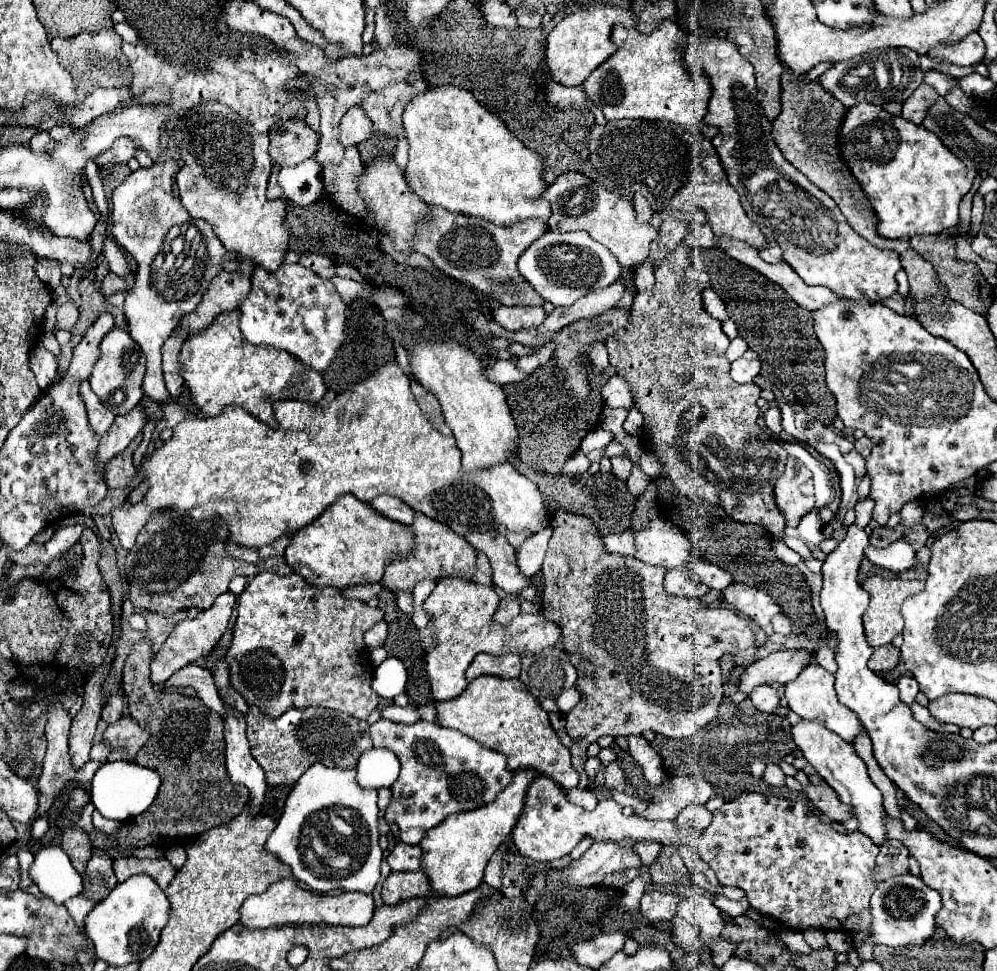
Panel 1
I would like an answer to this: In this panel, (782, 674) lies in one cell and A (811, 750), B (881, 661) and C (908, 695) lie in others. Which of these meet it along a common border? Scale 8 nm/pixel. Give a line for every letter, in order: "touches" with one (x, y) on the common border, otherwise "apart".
A: apart
B: apart
C: apart

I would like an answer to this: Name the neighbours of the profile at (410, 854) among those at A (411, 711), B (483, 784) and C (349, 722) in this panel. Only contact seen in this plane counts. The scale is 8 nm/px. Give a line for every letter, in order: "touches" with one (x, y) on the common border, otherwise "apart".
A: apart
B: touches (406, 843)
C: apart

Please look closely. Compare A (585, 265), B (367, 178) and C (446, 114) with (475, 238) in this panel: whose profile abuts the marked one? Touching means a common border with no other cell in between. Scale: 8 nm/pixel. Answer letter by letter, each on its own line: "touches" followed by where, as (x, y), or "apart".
A: touches (521, 255)
B: touches (415, 227)
C: touches (485, 219)

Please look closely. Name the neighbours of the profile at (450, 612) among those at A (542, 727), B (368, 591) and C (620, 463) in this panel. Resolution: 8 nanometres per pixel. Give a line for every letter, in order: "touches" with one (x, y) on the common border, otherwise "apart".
A: touches (455, 697)
B: apart
C: apart

